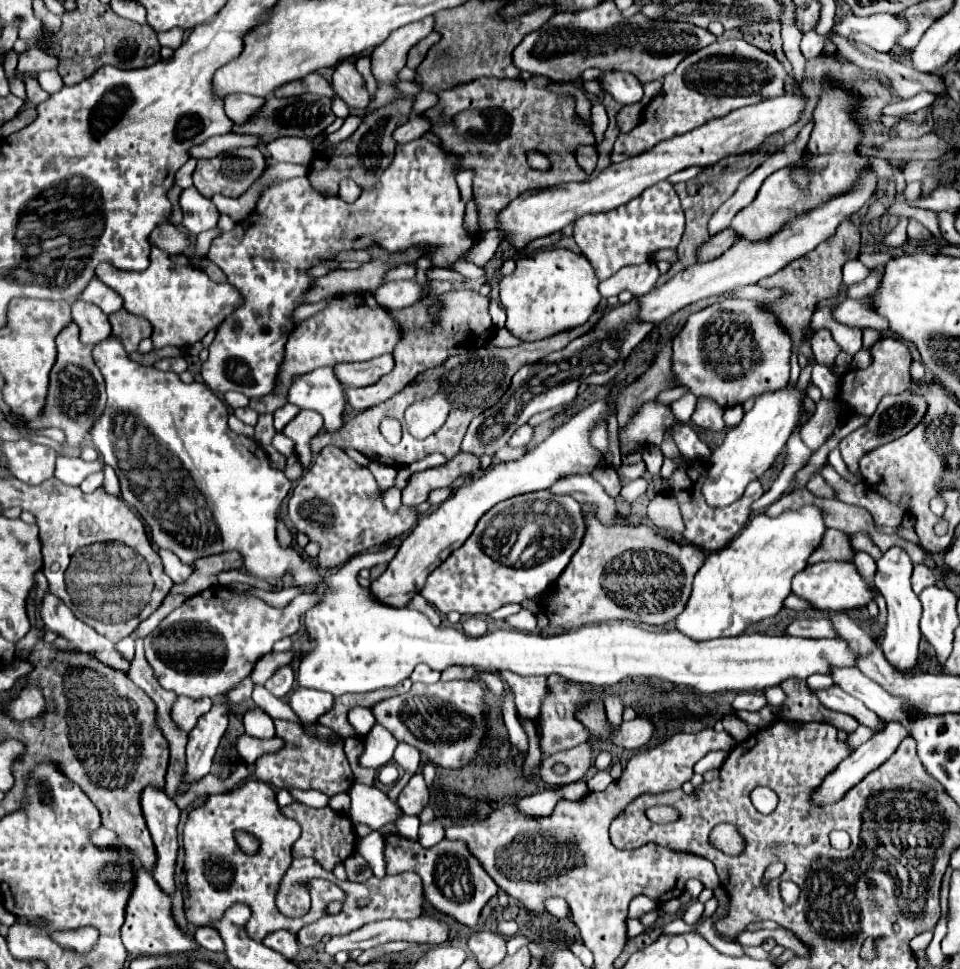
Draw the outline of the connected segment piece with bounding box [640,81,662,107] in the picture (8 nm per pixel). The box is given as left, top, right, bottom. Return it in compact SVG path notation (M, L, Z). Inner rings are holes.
M650 81L650 83L646 83L646 85L644 85L644 97L642 97L640 105L646 107L646 105L660 93L660 89L662 89L662 83L660 83L660 81Z

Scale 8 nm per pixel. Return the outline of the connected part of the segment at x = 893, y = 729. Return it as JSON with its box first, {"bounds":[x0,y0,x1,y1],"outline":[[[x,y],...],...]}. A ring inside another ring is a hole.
{"bounds":[816,721,908,805],"outline":[[[890,721],[890,723],[886,723],[886,727],[882,729],[882,733],[874,735],[870,741],[866,741],[864,745],[860,745],[860,747],[852,753],[852,757],[844,759],[844,761],[836,767],[836,771],[832,771],[832,773],[828,775],[828,781],[824,781],[824,785],[816,791],[816,805],[826,805],[828,801],[838,801],[838,797],[842,797],[848,789],[852,789],[852,785],[856,785],[860,779],[864,779],[864,775],[866,775],[868,771],[872,771],[872,769],[876,769],[880,763],[884,763],[884,761],[898,749],[898,745],[902,743],[904,737],[908,737],[908,729],[906,729],[900,721]]]}

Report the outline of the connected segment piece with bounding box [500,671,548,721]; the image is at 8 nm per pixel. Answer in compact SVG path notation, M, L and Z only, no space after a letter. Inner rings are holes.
M504 671L504 673L500 673L500 677L516 693L518 719L536 721L540 717L542 701L548 697L546 677L520 677L512 671Z

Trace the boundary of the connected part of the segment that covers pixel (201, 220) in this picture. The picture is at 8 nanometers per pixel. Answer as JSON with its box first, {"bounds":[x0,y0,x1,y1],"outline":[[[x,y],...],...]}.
{"bounds":[180,187,218,237],"outline":[[[194,187],[184,189],[180,195],[180,209],[182,209],[182,227],[190,237],[206,229],[214,229],[218,221],[218,209],[206,197],[202,197]]]}

